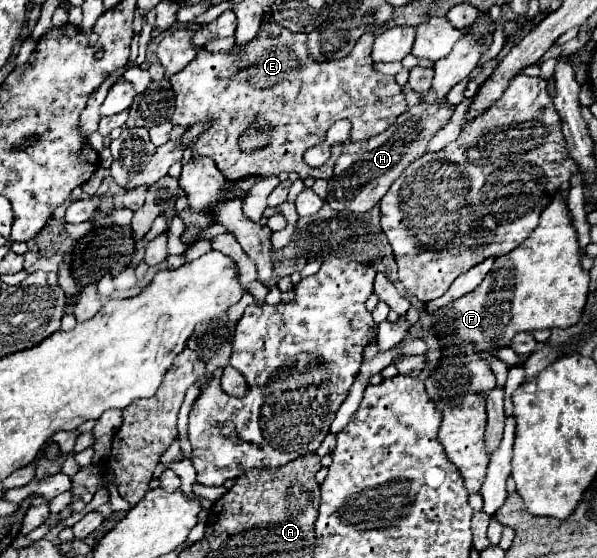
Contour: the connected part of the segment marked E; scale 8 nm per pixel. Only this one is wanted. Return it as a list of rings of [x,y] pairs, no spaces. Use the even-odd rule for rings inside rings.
[[[268,24],[262,26],[260,36],[256,36],[256,40],[252,40],[244,50],[230,50],[230,52],[222,52],[222,54],[210,54],[208,50],[198,50],[198,56],[186,66],[182,68],[182,72],[176,72],[170,78],[172,90],[176,94],[176,110],[172,116],[174,124],[180,126],[192,126],[198,120],[204,118],[214,118],[214,124],[210,130],[206,130],[198,142],[192,148],[192,156],[208,156],[216,162],[218,170],[226,176],[226,180],[238,182],[250,176],[278,176],[280,172],[296,172],[298,178],[306,180],[306,178],[324,178],[328,180],[332,176],[332,168],[334,162],[340,156],[340,146],[332,146],[332,156],[330,160],[320,166],[320,168],[310,168],[304,162],[304,152],[314,146],[320,144],[326,138],[328,128],[336,122],[336,120],[350,120],[352,130],[350,130],[350,140],[368,140],[380,132],[388,130],[394,120],[402,114],[408,112],[408,104],[404,100],[402,88],[400,84],[394,80],[394,76],[384,76],[380,72],[374,70],[374,62],[370,58],[372,52],[372,44],[374,44],[374,34],[364,34],[360,36],[360,40],[356,42],[356,46],[352,48],[352,52],[348,56],[344,56],[342,60],[336,62],[312,62],[308,58],[308,50],[306,50],[306,34],[294,34],[282,26]],[[256,122],[262,122],[262,126],[266,128],[274,128],[266,148],[260,150],[260,154],[244,154],[238,138],[244,134],[244,130]]]

